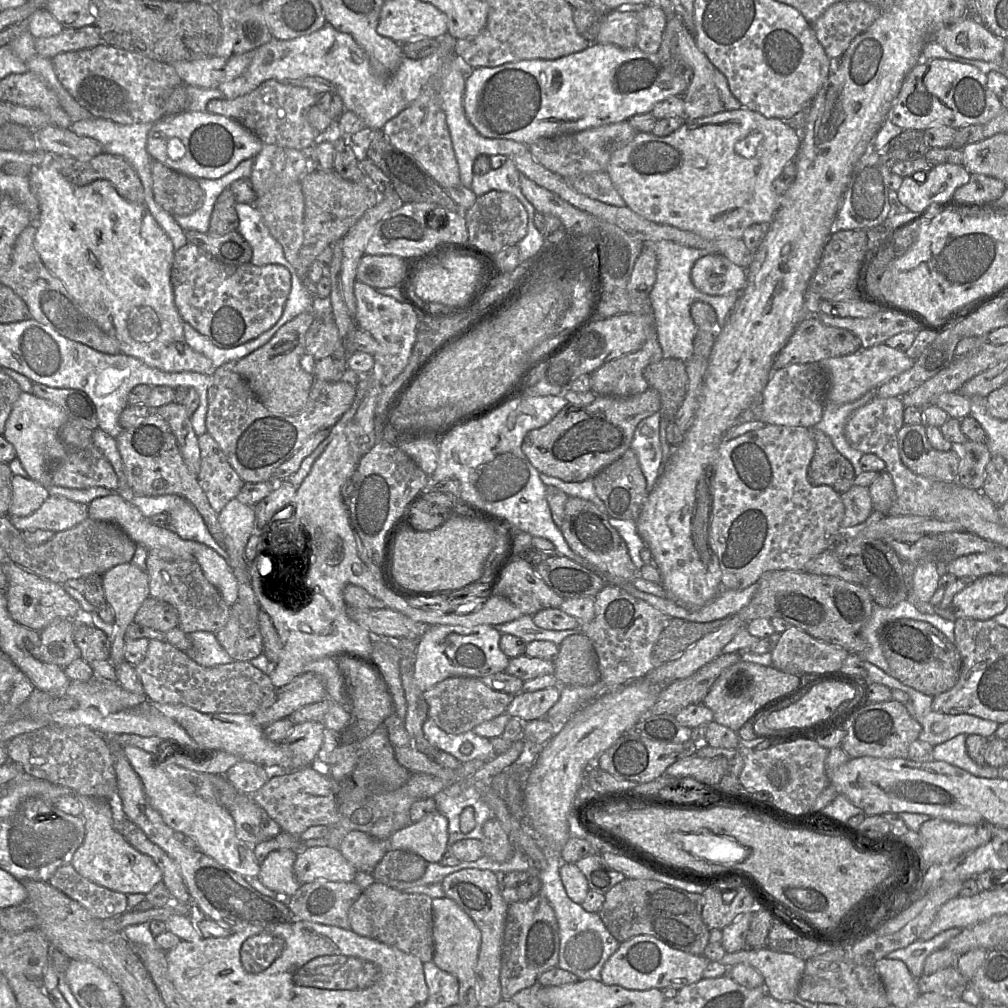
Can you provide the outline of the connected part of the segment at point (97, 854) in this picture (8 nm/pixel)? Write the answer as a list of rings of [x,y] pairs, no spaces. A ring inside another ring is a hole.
[[[77,796],[82,804],[85,838],[75,851],[70,864],[82,877],[110,890],[124,894],[146,895],[155,885],[163,883],[163,873],[154,860],[131,846],[114,828],[116,803],[107,799]]]

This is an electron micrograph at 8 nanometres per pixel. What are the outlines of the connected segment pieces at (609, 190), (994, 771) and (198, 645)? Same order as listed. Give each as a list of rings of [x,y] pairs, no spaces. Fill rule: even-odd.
[[[596,171],[585,175],[564,177],[564,179],[568,185],[592,199],[619,207],[626,206],[625,201],[615,189],[606,171]]]
[[[959,734],[954,738],[933,748],[934,759],[944,761],[968,773],[982,778],[999,778],[999,769],[988,764],[978,765],[968,755],[966,748],[966,734]]]
[[[197,631],[188,635],[192,645],[185,653],[198,664],[214,667],[234,661],[217,640],[216,633]]]

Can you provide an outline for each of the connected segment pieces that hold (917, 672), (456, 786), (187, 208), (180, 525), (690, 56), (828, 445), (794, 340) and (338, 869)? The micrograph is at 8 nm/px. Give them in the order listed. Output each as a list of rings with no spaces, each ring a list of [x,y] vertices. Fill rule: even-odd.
[[[897,619],[880,628],[880,643],[890,668],[890,676],[929,696],[952,689],[959,678],[961,657],[956,645],[930,623]]]
[[[456,782],[433,796],[437,810],[448,819],[449,839],[448,850],[457,841],[462,839],[484,839],[483,825],[486,821],[495,818],[495,812],[483,798],[481,786]],[[467,807],[474,809],[475,827],[463,833],[460,827],[460,817]]]
[[[159,161],[152,164],[152,180],[156,203],[172,216],[192,214],[204,202],[205,192],[196,178]]]
[[[183,497],[182,499],[184,503],[169,513],[171,518],[169,529],[184,540],[196,541],[212,548],[227,561],[229,555],[211,535],[202,516],[190,502]]]
[[[687,28],[679,32],[678,56],[690,67],[691,81],[683,94],[686,119],[698,119],[717,113],[737,110],[743,105],[731,93],[726,77],[710,62],[698,48],[695,36]]]
[[[816,427],[808,428],[815,442],[815,451],[808,468],[808,479],[813,486],[828,485],[842,494],[854,485],[855,472],[850,461],[833,445],[831,438]]]
[[[807,315],[775,358],[773,371],[792,364],[819,363],[823,359],[853,354],[860,349],[862,349],[861,340],[851,331],[827,326],[812,315]]]
[[[332,846],[303,848],[294,862],[294,875],[300,884],[317,879],[350,882],[356,873],[339,848]]]

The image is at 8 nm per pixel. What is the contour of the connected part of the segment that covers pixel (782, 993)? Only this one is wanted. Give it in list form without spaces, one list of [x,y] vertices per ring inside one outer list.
[[[766,947],[759,950],[742,949],[734,953],[726,953],[720,962],[727,968],[732,968],[738,963],[752,966],[764,977],[766,993],[781,1002],[794,1001],[798,995],[798,985],[806,963],[793,954],[776,952]]]

